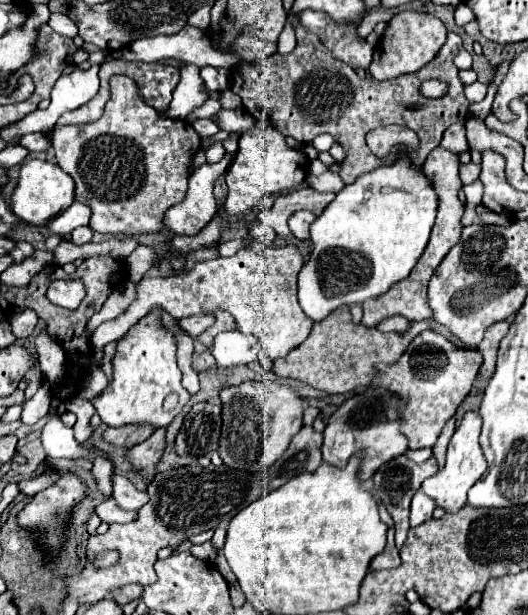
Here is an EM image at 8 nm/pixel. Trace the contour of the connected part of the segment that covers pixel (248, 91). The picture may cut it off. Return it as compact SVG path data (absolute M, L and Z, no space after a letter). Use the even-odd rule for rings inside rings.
M292 20L296 28L296 48L294 52L280 56L274 54L260 62L240 62L234 74L242 74L240 86L236 86L238 96L242 98L244 108L258 118L264 118L282 134L300 140L302 144L310 142L320 132L330 132L338 144L348 150L346 160L342 162L342 180L352 184L358 176L368 174L384 164L366 146L364 136L380 126L400 124L414 130L420 138L420 148L410 154L412 166L422 168L430 150L440 144L442 132L454 122L466 122L470 102L464 96L464 84L458 78L458 68L452 64L454 54L462 48L462 38L454 32L448 32L448 38L436 58L426 64L418 74L404 74L394 80L374 80L374 78L358 78L358 74L336 60L316 36L308 34L298 20ZM426 80L442 80L448 84L448 90L442 98L426 98L420 92L422 82Z

